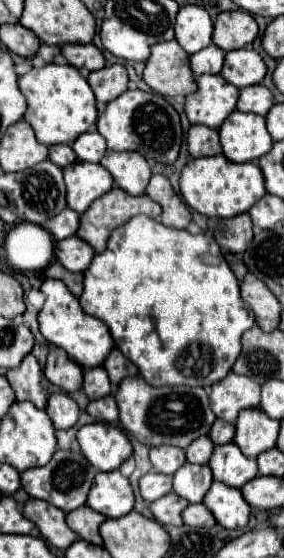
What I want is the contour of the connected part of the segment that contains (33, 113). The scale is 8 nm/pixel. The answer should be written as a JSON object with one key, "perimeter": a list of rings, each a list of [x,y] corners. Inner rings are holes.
{"perimeter":[[[49,63],[39,69],[33,67],[29,73],[19,77],[19,89],[27,99],[27,111],[23,115],[23,121],[33,127],[37,141],[43,145],[71,145],[81,133],[87,131],[89,125],[97,121],[93,89],[89,87],[87,79],[79,73],[79,69],[71,65]]]}

